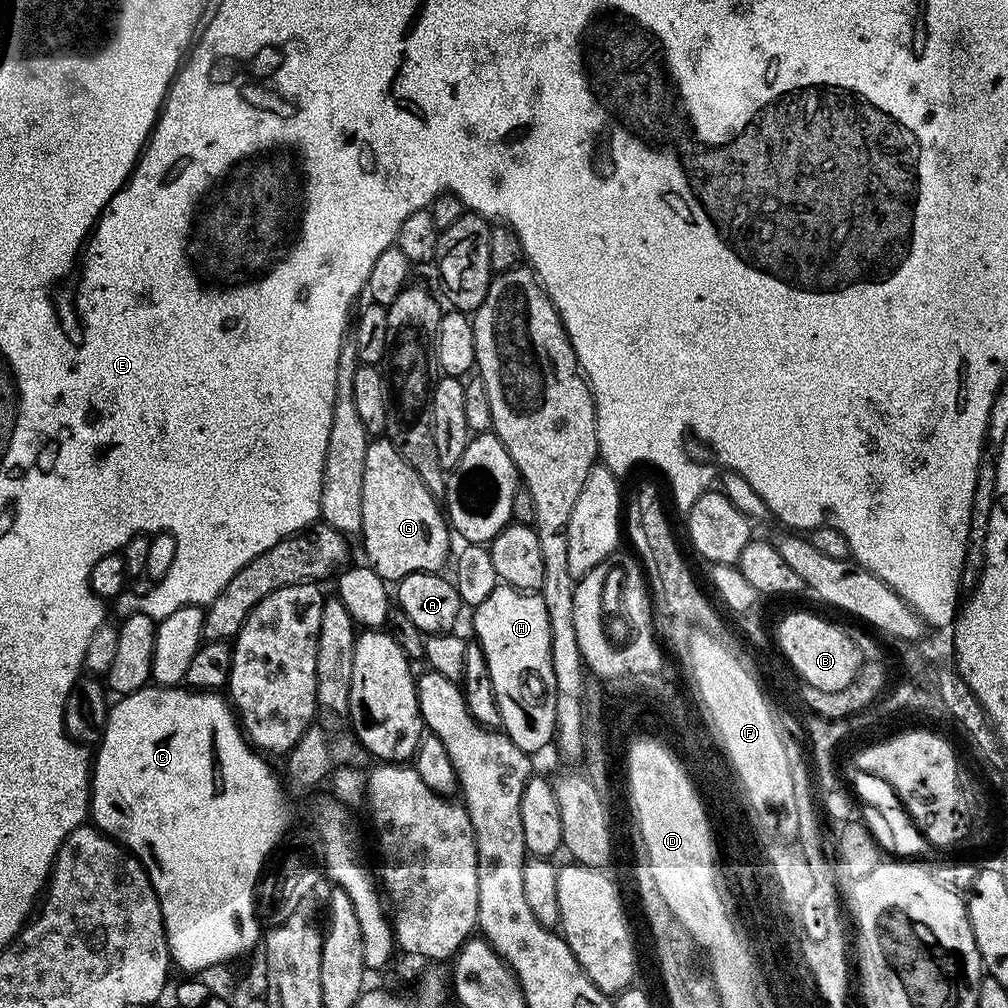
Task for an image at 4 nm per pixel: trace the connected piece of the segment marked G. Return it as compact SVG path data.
M386 438L371 441L366 450L366 470L362 470L362 526L360 536L364 540L367 563L385 582L398 582L415 572L439 573L448 560L448 536L450 525L438 503L437 497L418 478L418 474L398 454L398 450Z

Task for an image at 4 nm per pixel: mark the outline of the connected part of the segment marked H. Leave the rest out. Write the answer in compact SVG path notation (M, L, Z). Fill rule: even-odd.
M498 586L490 594L484 602L474 609L472 615L472 628L474 638L482 646L484 657L486 658L486 666L490 670L490 682L494 686L494 694L496 695L496 705L500 711L500 724L505 736L511 738L514 746L518 746L522 751L529 754L537 754L544 747L553 743L556 735L556 711L554 710L554 702L556 701L556 691L554 690L554 666L550 662L550 618L546 614L546 602L542 602L542 598L536 592L520 592L516 588L507 586Z

